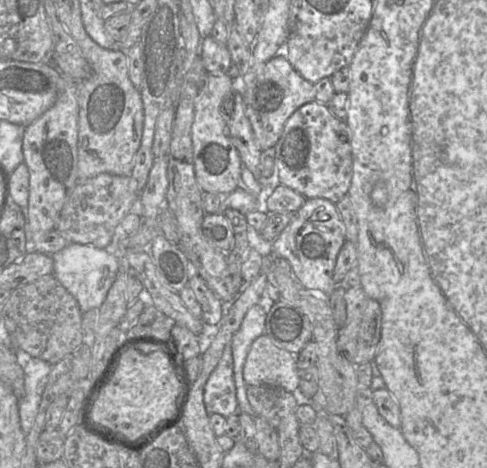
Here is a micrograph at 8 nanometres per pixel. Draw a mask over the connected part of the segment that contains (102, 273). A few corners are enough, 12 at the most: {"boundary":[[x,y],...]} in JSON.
{"boundary":[[91,244],[52,255],[53,276],[82,313],[99,308],[120,259]]}

